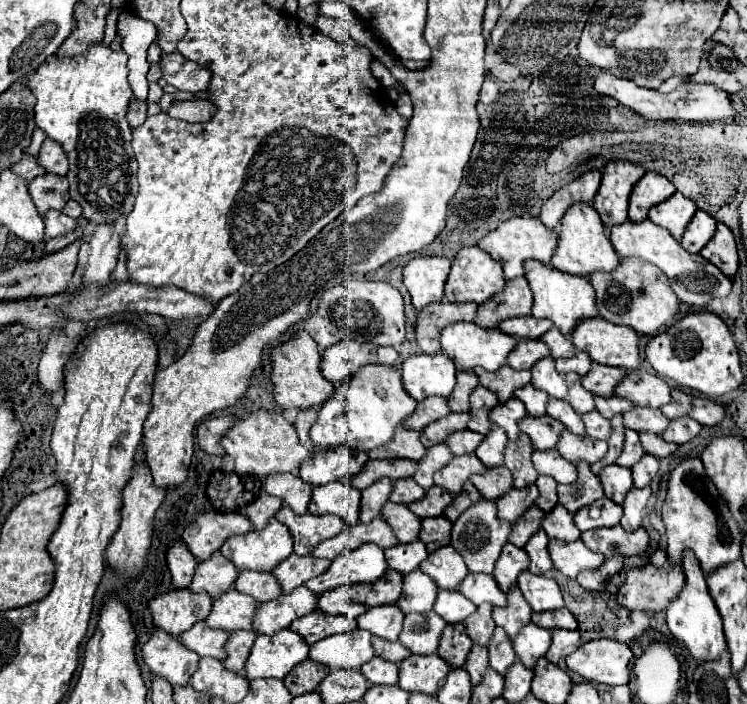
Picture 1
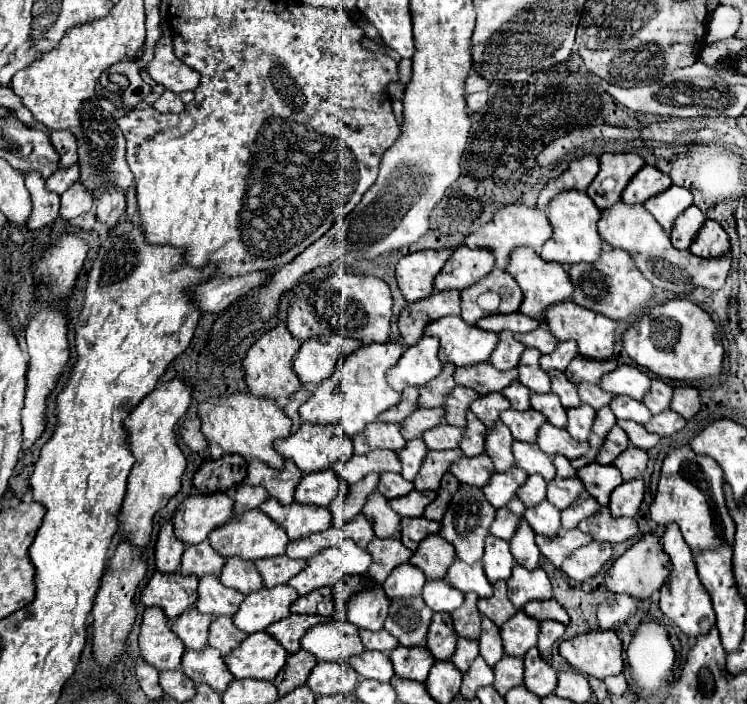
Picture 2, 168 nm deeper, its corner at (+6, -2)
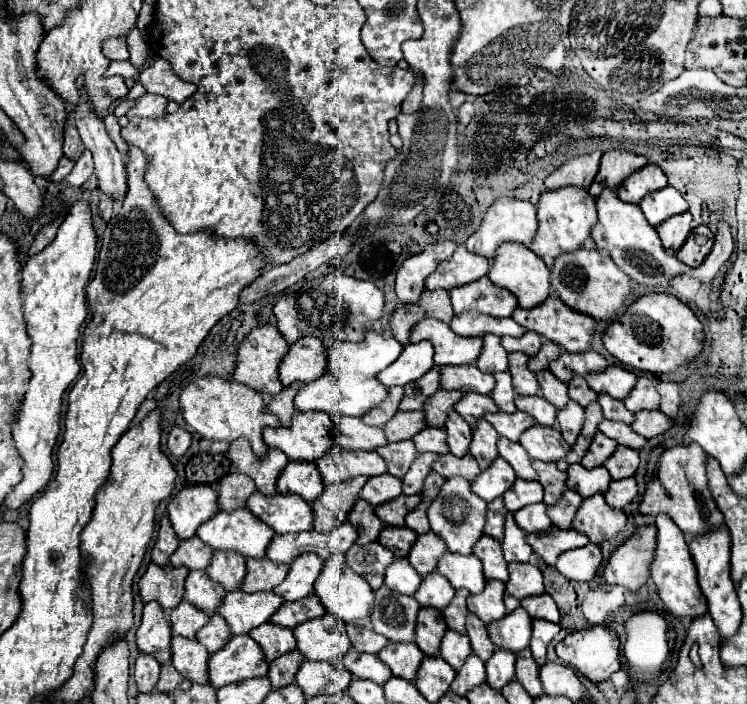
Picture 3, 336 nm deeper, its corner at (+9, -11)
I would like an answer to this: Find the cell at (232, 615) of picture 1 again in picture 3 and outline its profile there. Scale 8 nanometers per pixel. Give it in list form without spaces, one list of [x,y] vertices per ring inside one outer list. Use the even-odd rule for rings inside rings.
[[[205,570],[189,572],[185,580],[185,600],[209,614],[215,614],[217,604],[221,604],[221,596],[225,596],[223,586],[213,582]]]

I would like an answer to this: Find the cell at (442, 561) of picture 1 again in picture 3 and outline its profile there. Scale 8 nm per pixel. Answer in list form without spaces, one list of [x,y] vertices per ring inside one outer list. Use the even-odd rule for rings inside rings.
[[[425,532],[425,534],[419,534],[417,536],[417,542],[413,544],[411,552],[409,552],[409,562],[411,566],[421,574],[421,576],[427,576],[431,572],[435,572],[437,568],[437,560],[439,556],[447,552],[445,548],[445,542],[439,540],[437,534],[433,532]]]

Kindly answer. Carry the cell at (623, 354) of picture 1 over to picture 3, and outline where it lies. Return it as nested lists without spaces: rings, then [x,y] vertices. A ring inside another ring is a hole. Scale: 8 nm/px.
[[[551,292],[547,296],[547,300],[543,300],[543,304],[539,304],[537,308],[531,308],[531,310],[517,308],[513,312],[513,320],[517,324],[521,324],[525,330],[533,330],[533,332],[545,336],[547,340],[551,340],[555,344],[561,344],[561,348],[567,350],[567,352],[583,352],[583,350],[591,348],[595,320],[581,314],[581,312],[573,312],[569,306],[561,304],[561,298],[555,292]]]

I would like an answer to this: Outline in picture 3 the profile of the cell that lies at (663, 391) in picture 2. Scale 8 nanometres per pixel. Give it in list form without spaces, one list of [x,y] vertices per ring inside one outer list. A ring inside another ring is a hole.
[[[639,376],[635,388],[629,392],[629,396],[623,400],[625,408],[629,408],[631,412],[639,412],[639,410],[657,410],[657,402],[659,402],[659,392],[653,384],[651,378],[647,376]]]

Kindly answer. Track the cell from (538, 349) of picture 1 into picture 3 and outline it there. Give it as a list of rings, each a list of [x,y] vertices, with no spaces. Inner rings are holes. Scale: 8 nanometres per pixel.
[[[485,334],[483,338],[483,350],[477,358],[477,368],[481,368],[481,372],[505,372],[507,370],[507,352],[505,348],[501,348],[501,340],[499,336],[493,334]]]

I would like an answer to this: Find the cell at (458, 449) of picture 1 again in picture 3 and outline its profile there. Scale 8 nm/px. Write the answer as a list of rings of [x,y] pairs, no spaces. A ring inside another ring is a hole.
[[[425,426],[411,440],[413,440],[417,452],[435,452],[435,454],[447,454],[449,452],[449,446],[445,444],[445,430],[443,428]]]

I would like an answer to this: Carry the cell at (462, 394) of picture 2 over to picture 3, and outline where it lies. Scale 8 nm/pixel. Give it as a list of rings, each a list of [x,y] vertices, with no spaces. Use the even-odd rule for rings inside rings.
[[[439,388],[433,396],[429,396],[429,400],[425,400],[423,412],[425,412],[425,424],[429,426],[443,426],[445,424],[445,416],[447,412],[455,406],[455,402],[461,398],[463,394],[457,390],[443,390]]]

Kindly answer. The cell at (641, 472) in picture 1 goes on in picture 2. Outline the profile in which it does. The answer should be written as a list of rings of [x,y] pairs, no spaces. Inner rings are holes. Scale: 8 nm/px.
[[[630,445],[622,455],[616,457],[614,467],[620,469],[624,481],[634,481],[634,479],[642,477],[644,469],[646,469],[646,463],[648,463],[646,451],[640,451],[640,449]]]

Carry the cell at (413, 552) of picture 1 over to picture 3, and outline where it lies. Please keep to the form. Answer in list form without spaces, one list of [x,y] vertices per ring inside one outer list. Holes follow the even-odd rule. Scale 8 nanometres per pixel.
[[[377,542],[367,546],[353,544],[346,553],[348,566],[363,576],[373,590],[377,590],[383,584],[385,568],[393,562],[393,558],[393,552],[389,552],[385,546]]]

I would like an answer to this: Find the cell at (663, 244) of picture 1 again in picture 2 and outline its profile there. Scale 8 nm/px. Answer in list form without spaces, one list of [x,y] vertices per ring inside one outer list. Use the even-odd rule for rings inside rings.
[[[618,203],[616,207],[610,207],[608,211],[602,213],[598,221],[598,233],[612,247],[632,253],[632,257],[636,259],[636,267],[644,273],[644,277],[654,287],[660,287],[676,297],[686,297],[696,287],[718,291],[722,289],[728,277],[728,269],[730,269],[728,255],[724,255],[724,259],[700,259],[690,251],[676,249],[670,243],[668,233],[652,219],[652,215],[642,205],[626,207],[626,203]]]

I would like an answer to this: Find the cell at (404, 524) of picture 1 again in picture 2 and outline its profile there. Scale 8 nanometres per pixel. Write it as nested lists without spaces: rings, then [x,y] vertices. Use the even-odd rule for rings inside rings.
[[[372,493],[372,499],[368,499],[362,513],[372,523],[378,539],[392,539],[400,535],[402,517],[392,511],[388,499],[384,499],[380,493]]]

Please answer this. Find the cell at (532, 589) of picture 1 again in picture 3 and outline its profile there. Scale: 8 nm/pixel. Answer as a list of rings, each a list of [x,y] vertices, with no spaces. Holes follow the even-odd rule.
[[[511,562],[509,564],[509,582],[505,590],[505,606],[507,612],[513,612],[519,602],[525,596],[541,594],[543,588],[543,576],[541,570],[533,564],[523,564],[523,562]]]

